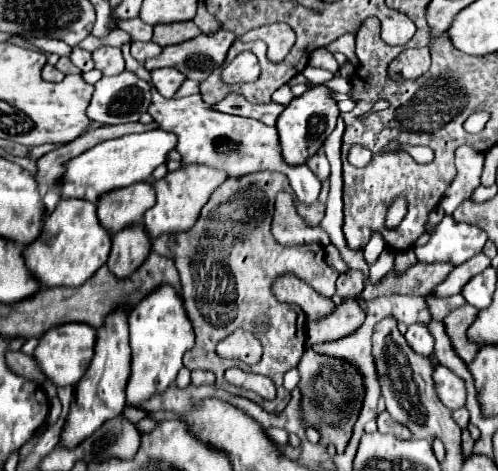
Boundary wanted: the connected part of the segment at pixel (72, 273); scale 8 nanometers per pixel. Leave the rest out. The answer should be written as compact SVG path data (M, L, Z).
M62 199L56 209L46 215L46 229L42 231L42 237L34 241L30 249L24 249L24 257L30 271L46 287L78 287L106 263L110 247L112 235L100 225L96 205L90 201Z

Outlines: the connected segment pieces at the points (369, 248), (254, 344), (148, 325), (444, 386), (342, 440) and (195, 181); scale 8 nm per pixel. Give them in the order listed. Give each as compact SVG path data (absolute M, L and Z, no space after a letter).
M373 233L370 241L364 248L364 258L370 267L376 262L381 252L385 249L386 244L380 233Z
M236 329L232 335L216 345L216 353L224 359L242 359L244 363L254 365L262 357L262 345L252 333Z
M158 285L154 293L148 293L130 317L130 347L132 347L132 375L126 387L126 405L136 405L154 393L164 393L182 369L182 357L194 347L192 321L182 307L182 299L172 285Z
M436 367L434 369L434 387L438 393L438 399L448 407L448 409L460 409L466 403L466 389L462 385L460 377L454 377L450 369L446 367Z
M306 347L306 353L300 361L300 389L302 389L302 411L306 421L316 427L322 435L320 445L334 445L338 453L346 449L346 441L350 441L350 429L354 427L354 421L358 419L358 405L362 405L362 379L358 377L356 369L350 369L344 361L330 361L330 357L322 357L314 353L314 349Z
M182 165L178 171L168 173L160 181L152 181L152 187L156 191L156 205L150 207L144 213L144 225L150 237L158 237L162 233L172 233L172 231L186 231L190 229L198 217L200 209L206 205L210 199L212 191L220 187L226 181L226 171L208 167L208 165Z

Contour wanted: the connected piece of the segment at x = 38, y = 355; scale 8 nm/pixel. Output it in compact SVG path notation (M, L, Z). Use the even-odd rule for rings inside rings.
M66 323L46 331L38 339L38 347L34 351L34 359L44 377L50 379L56 387L74 387L90 365L90 359L94 355L94 337L96 329L90 329L90 325L82 323Z

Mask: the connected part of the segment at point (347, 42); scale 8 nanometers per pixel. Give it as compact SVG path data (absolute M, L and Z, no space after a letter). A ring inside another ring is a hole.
M346 33L346 35L338 37L336 41L332 41L326 49L332 51L332 53L340 51L340 53L344 53L348 57L348 61L356 63L358 59L356 59L356 53L354 53L354 37L356 37L356 33Z

